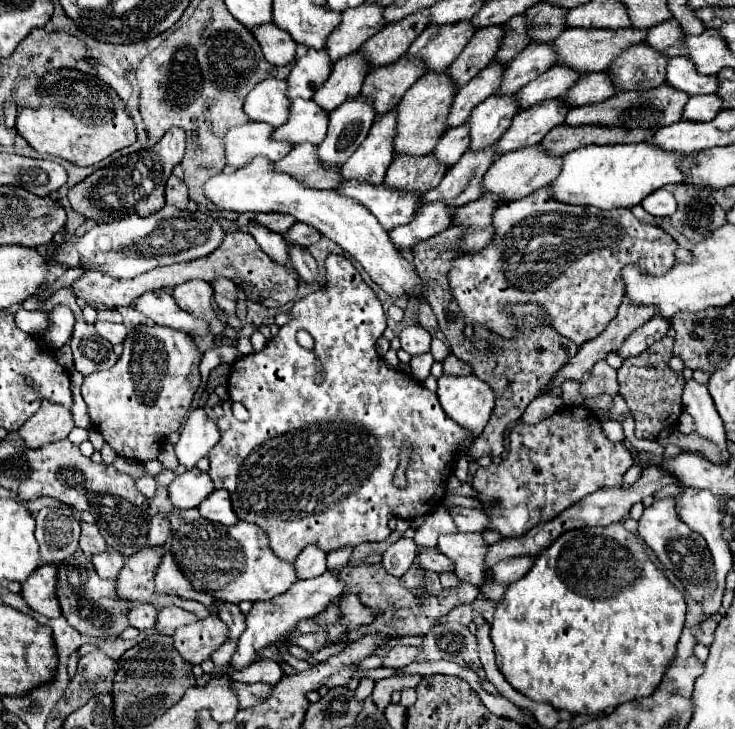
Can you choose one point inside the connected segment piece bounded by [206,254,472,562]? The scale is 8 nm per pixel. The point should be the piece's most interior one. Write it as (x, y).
(314, 464)

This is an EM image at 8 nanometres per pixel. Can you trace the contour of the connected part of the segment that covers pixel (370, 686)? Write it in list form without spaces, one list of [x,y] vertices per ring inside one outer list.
[[[363,679],[357,689],[354,691],[357,700],[363,701],[371,696],[375,686],[375,681],[371,679]]]

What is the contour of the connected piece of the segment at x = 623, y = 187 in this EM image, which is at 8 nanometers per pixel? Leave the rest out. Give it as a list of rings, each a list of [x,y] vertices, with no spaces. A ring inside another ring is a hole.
[[[650,140],[622,146],[584,146],[564,156],[562,172],[550,188],[554,198],[566,204],[596,206],[602,210],[632,208],[658,188],[682,184],[686,174],[682,174],[680,166],[686,156],[684,152],[666,152]]]

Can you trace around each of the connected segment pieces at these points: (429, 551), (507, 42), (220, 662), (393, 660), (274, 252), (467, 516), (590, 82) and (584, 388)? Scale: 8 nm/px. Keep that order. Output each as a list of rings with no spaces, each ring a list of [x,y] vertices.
[[[422,548],[422,566],[426,566],[426,570],[442,574],[442,572],[454,572],[454,562],[450,558],[446,558],[442,552],[438,552],[438,548]]]
[[[518,14],[510,22],[506,22],[506,26],[504,26],[504,30],[506,30],[504,32],[504,44],[500,46],[500,50],[496,54],[498,62],[502,62],[502,64],[510,62],[532,42],[526,26],[528,26],[528,20],[524,18],[524,14]]]
[[[228,640],[224,646],[220,646],[220,648],[212,654],[212,662],[216,664],[216,676],[222,672],[222,668],[230,662],[232,654],[236,652],[236,642],[238,642],[238,640]]]
[[[394,646],[384,656],[384,666],[388,666],[388,668],[402,668],[406,664],[412,664],[420,652],[422,652],[420,646]]]
[[[250,222],[250,224],[248,224],[248,232],[256,238],[256,242],[260,244],[260,248],[262,248],[270,258],[274,258],[274,260],[280,262],[280,264],[288,264],[288,266],[290,266],[284,236],[280,236],[278,232],[272,232],[272,230],[268,230],[266,226],[260,226],[260,224],[256,224],[256,222]]]
[[[454,506],[450,508],[450,514],[460,532],[484,532],[490,522],[490,516],[484,510]]]
[[[596,72],[596,74],[584,74],[578,80],[578,84],[564,94],[564,100],[570,106],[582,106],[602,102],[606,98],[612,98],[614,94],[616,88],[610,82],[610,76],[606,72]]]
[[[600,360],[592,370],[590,370],[590,378],[586,382],[582,382],[580,392],[584,398],[596,396],[596,394],[608,394],[608,396],[616,396],[618,394],[618,382],[616,382],[616,370],[610,368],[604,360]]]

